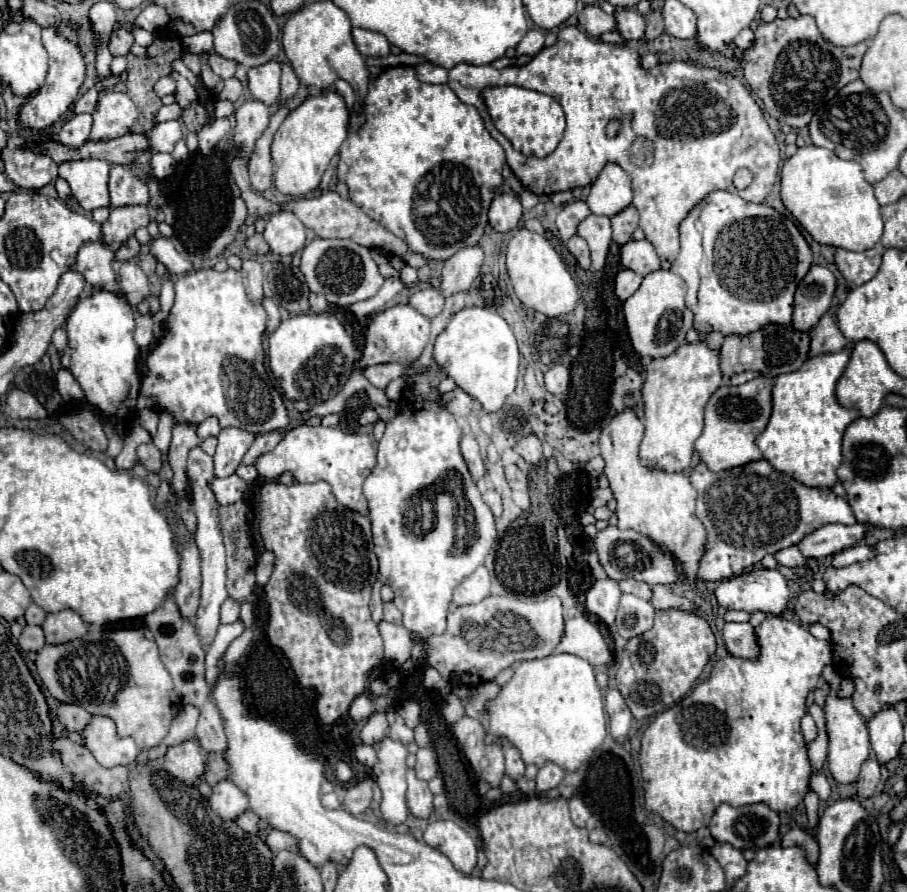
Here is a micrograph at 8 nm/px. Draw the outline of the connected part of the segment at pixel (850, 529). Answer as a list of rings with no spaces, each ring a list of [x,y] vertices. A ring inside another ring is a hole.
[[[826,524],[818,528],[816,532],[802,538],[798,544],[804,558],[822,558],[836,552],[842,552],[844,548],[856,546],[868,532],[868,524]]]

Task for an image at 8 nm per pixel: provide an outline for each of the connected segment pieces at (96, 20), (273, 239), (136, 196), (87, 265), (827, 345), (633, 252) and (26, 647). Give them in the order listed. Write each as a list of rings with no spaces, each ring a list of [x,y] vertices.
[[[98,2],[89,11],[89,19],[94,31],[94,46],[96,46],[96,68],[102,76],[110,76],[112,54],[108,50],[108,38],[114,28],[115,5],[111,2]]]
[[[280,210],[270,216],[264,238],[270,244],[270,252],[278,256],[290,256],[304,248],[306,226],[288,210]]]
[[[114,164],[110,168],[110,210],[132,204],[146,206],[148,202],[150,202],[148,184],[140,180],[130,166]]]
[[[102,240],[86,242],[78,250],[78,258],[76,258],[74,268],[78,272],[82,272],[82,276],[86,278],[88,284],[102,288],[102,290],[118,292],[120,288],[114,278],[112,260],[114,260],[114,252],[106,242],[102,242]]]
[[[826,312],[822,320],[808,332],[810,334],[810,356],[818,356],[824,352],[838,352],[848,344],[848,340],[842,336],[840,328],[836,326],[836,314]]]
[[[630,240],[622,246],[622,264],[642,276],[660,270],[660,258],[654,250],[654,246],[644,240]]]
[[[26,626],[20,636],[20,648],[24,652],[38,652],[46,644],[44,632],[40,626]]]

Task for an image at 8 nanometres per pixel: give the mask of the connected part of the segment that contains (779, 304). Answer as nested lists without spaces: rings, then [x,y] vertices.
[[[718,190],[708,194],[682,222],[680,254],[670,270],[686,282],[686,306],[694,312],[694,328],[700,336],[706,336],[714,330],[720,330],[722,334],[750,334],[770,322],[790,324],[796,286],[810,266],[812,250],[790,218],[766,204],[752,204],[742,200],[738,194]]]

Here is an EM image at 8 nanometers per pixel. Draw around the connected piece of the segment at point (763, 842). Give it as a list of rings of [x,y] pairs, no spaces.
[[[720,804],[708,828],[716,842],[732,844],[738,850],[758,850],[776,842],[780,818],[766,804],[750,804],[742,808]]]

